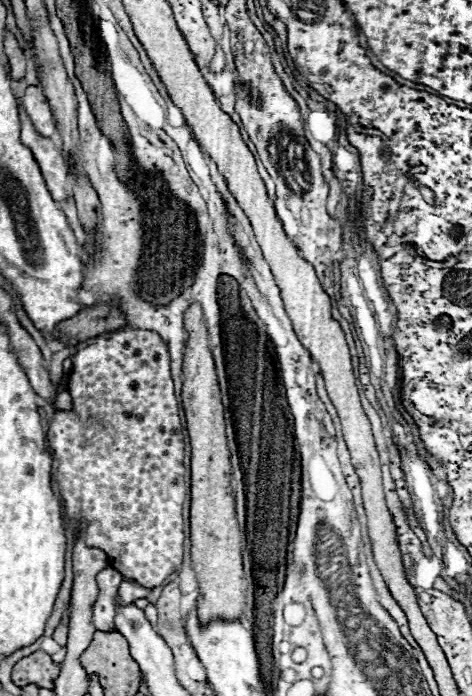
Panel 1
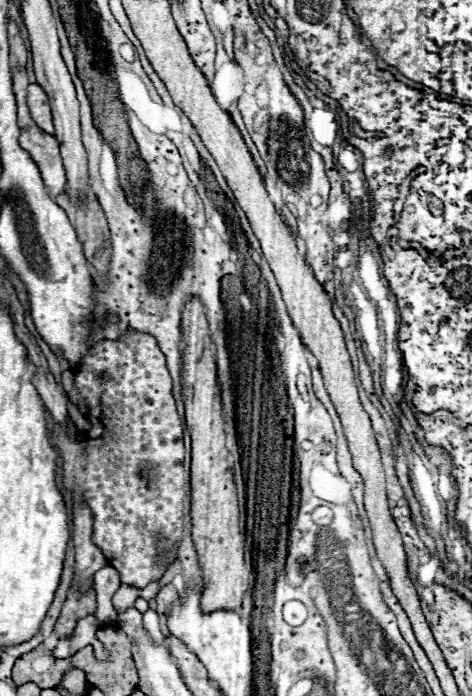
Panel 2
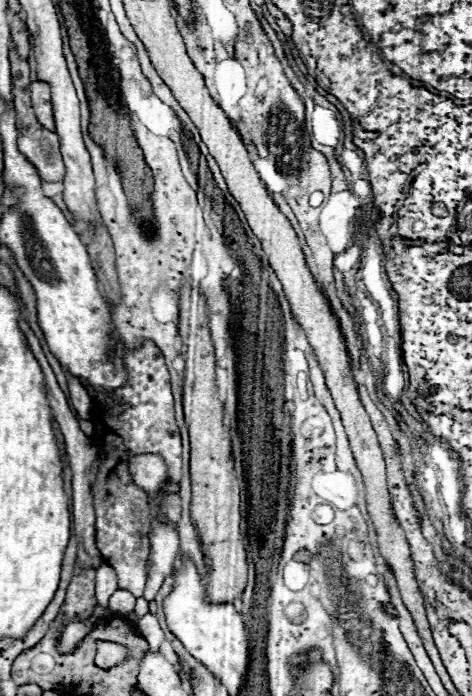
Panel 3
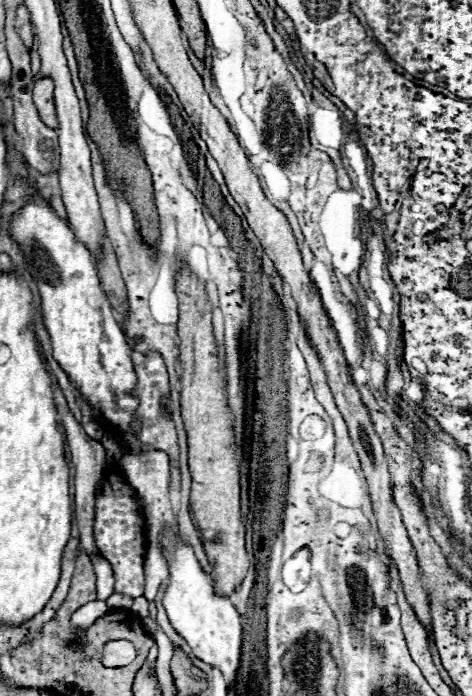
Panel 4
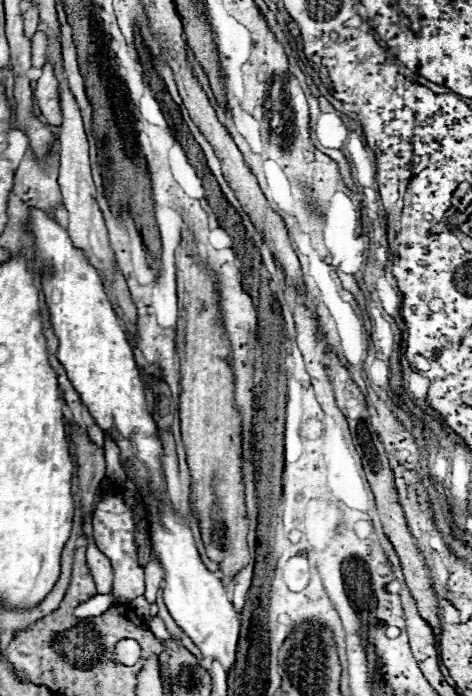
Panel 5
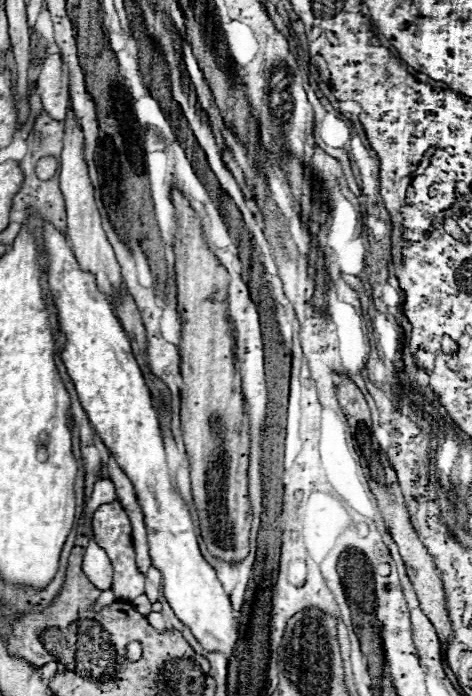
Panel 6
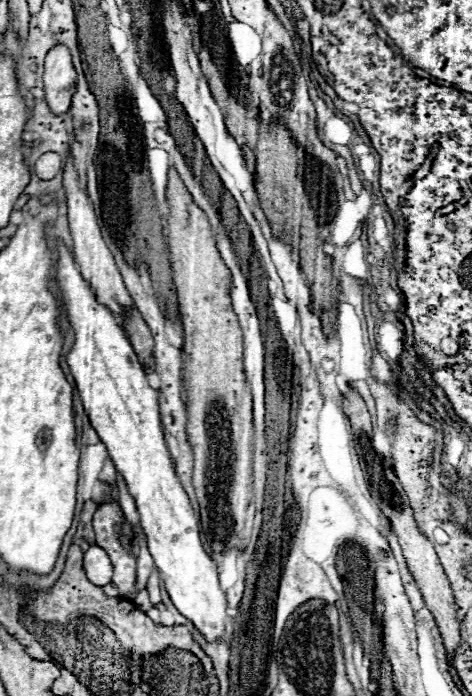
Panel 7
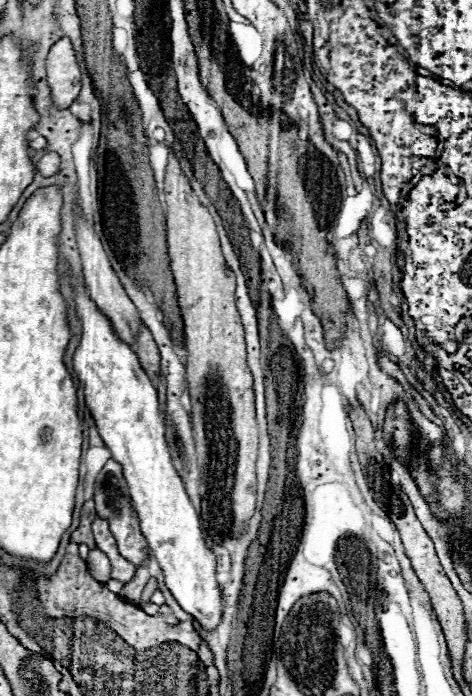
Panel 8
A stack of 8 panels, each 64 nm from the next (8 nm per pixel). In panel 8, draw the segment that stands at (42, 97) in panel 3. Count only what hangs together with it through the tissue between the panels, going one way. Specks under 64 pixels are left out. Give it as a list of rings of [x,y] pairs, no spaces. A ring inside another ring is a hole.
[[[60,38],[50,48],[50,54],[46,58],[46,80],[56,108],[64,110],[78,98],[80,68],[68,38]]]

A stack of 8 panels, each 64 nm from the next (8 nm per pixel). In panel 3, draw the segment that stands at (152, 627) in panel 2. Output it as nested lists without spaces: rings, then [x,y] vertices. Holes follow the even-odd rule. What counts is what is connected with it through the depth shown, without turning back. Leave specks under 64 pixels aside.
[[[150,612],[138,620],[138,632],[148,640],[150,650],[158,650],[158,646],[164,640],[164,632],[160,630],[156,616],[150,614]]]

